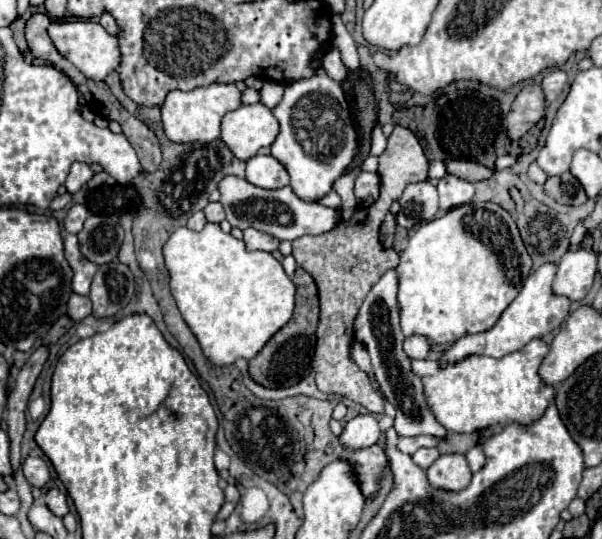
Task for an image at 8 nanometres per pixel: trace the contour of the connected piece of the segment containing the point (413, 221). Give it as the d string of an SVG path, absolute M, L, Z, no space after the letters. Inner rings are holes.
M430 181L410 183L400 197L400 213L396 215L398 225L412 229L420 223L430 221L438 211L438 191Z

